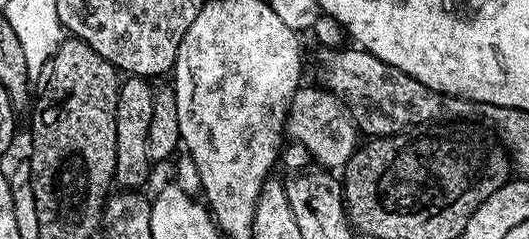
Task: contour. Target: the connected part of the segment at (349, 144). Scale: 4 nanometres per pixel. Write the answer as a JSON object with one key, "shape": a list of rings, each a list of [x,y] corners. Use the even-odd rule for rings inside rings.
{"shape":[[[302,85],[296,91],[285,121],[285,138],[290,141],[292,139],[306,148],[313,159],[324,166],[321,168],[336,171],[345,166],[356,152],[360,143],[356,131],[358,127],[338,96],[321,86],[311,86]]]}

